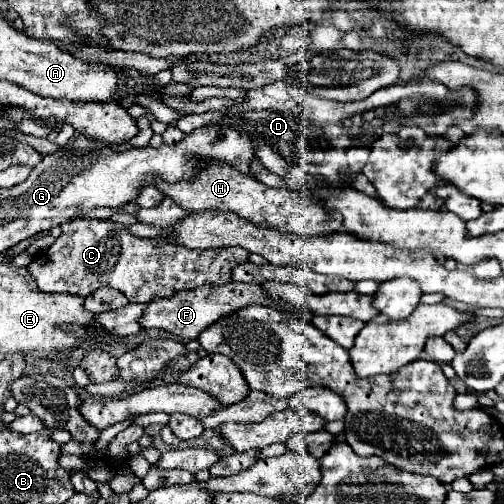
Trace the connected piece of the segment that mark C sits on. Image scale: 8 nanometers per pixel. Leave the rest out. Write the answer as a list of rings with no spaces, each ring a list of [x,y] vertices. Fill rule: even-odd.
[[[84,217],[76,219],[76,223],[66,223],[62,235],[46,253],[34,257],[28,271],[36,279],[40,291],[88,297],[96,289],[108,285],[122,291],[132,303],[150,303],[154,299],[172,297],[184,289],[230,283],[232,267],[244,261],[248,261],[248,253],[238,247],[216,251],[188,249],[174,241],[134,237],[122,223]]]

